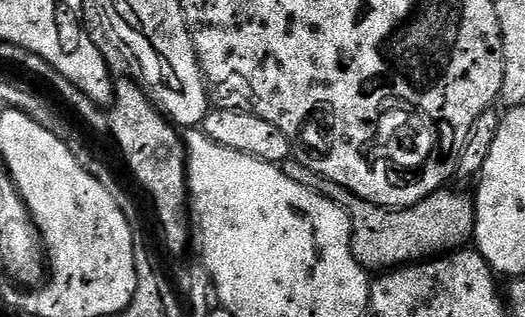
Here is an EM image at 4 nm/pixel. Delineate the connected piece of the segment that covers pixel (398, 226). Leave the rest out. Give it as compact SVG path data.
M297 159L285 162L284 171L292 183L300 183L320 196L334 201L350 217L350 249L354 258L367 271L393 271L411 263L421 263L427 259L437 259L449 255L471 244L474 236L474 202L468 196L457 193L454 187L437 189L407 209L382 209L349 193L340 183L321 177L306 169Z

